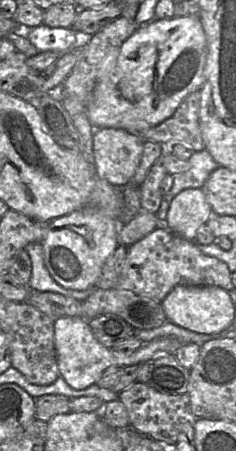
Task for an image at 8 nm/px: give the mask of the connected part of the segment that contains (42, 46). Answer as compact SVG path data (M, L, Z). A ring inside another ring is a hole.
M41 24L27 29L27 39L39 52L67 52L73 46L77 37L76 30L71 28L53 28Z

